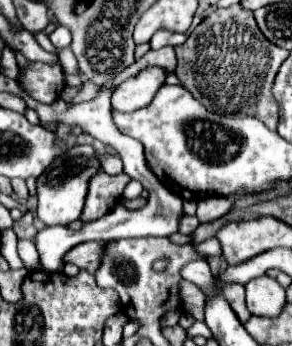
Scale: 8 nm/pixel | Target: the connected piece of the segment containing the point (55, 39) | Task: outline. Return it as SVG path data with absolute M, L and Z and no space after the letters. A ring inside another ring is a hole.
M56 26L56 30L50 34L50 42L56 46L56 48L68 48L70 42L72 42L72 34L68 28L64 26Z

